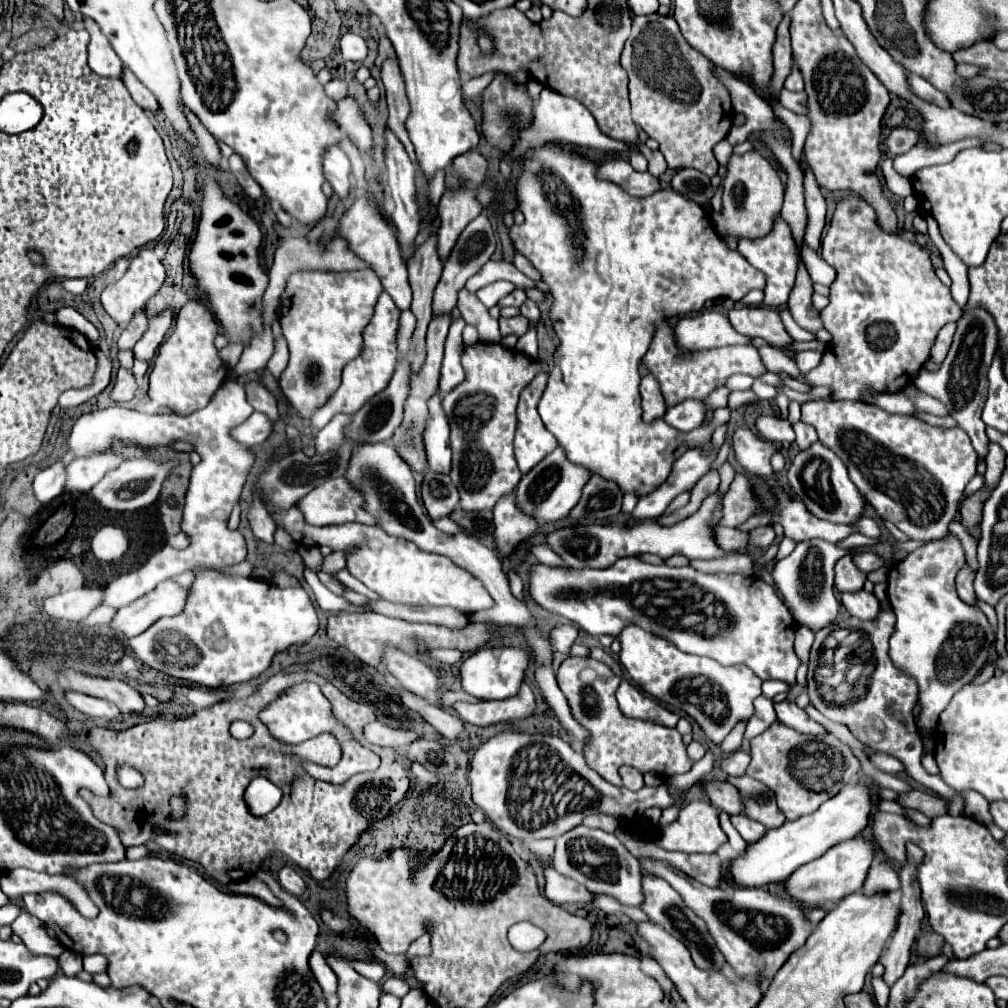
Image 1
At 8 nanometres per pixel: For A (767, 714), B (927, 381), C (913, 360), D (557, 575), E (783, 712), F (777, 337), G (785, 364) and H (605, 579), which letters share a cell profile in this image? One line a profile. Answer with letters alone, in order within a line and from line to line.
A
B
C
D H
E
F
G

